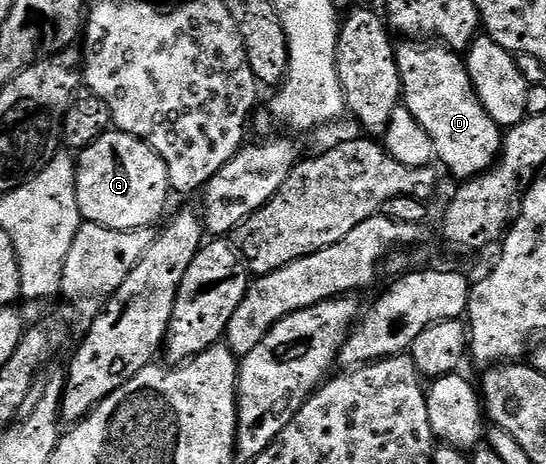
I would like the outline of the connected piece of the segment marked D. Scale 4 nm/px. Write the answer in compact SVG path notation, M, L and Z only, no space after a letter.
M404 39L395 46L395 59L400 88L402 90L402 105L408 109L413 119L420 124L429 139L432 140L432 152L435 160L440 160L454 176L459 179L476 177L480 173L487 173L492 168L500 153L502 140L501 126L486 115L480 100L470 83L468 66L465 58L459 52L453 51L443 43L433 43L428 39Z

